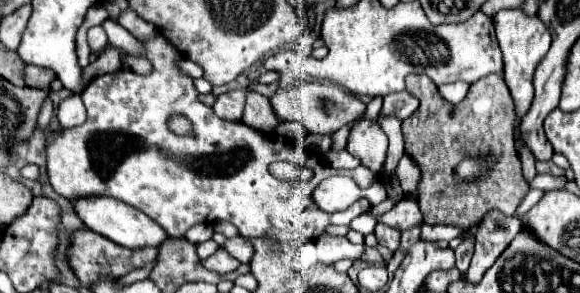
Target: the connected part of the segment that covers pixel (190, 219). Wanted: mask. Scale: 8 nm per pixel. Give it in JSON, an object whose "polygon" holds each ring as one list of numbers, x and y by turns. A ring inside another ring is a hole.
{"polygon":[[161,35,143,43,147,49,147,59,153,63,151,75,137,75,133,71,115,71,101,77,95,77,83,91,83,103,87,107,87,121,73,129,59,129,47,143,47,173,53,189,69,201,91,195,109,195,127,205,141,209,153,221,157,221,171,237,185,237,187,229,197,223,215,223,229,221,239,229,241,237,271,237,283,245,303,245,315,241,323,235,327,225,349,225,357,215,369,209,369,201,363,197,349,205,345,211,325,213,315,205,313,191,329,175,345,173,327,165,325,161,309,155,303,149,293,147,287,139,279,135,265,135,243,121,227,121,215,115,209,105,199,103,197,89,193,87,191,77,181,77,173,69,173,61,179,57,179,51],[173,113,183,113,193,123,195,137,181,139,167,129,167,117],[273,161,293,161,307,163,315,175,311,181,279,181,269,173]]}

